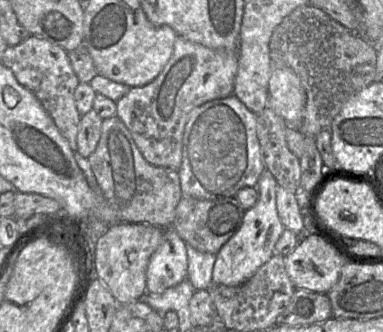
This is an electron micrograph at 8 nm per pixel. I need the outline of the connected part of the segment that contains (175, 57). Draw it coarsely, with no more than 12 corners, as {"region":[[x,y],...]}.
{"region":[[177,37],[116,102],[145,160],[178,171],[190,113],[231,96],[237,50]]}

